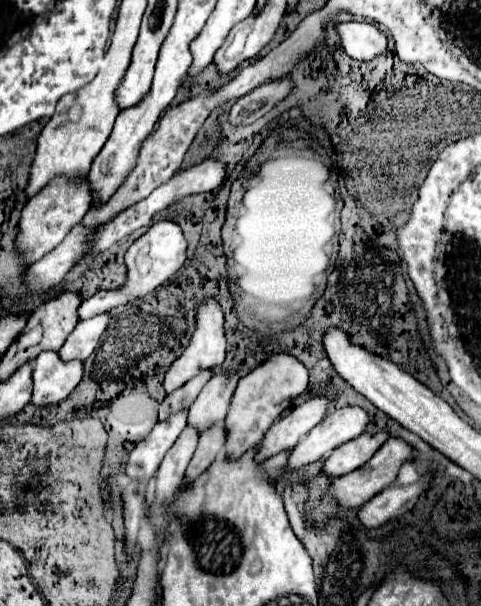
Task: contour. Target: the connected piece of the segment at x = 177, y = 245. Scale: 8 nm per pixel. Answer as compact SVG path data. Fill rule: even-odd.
M161 220L161 222L153 224L125 254L127 274L129 274L125 286L119 288L119 290L99 290L93 296L89 296L87 300L83 300L81 306L77 308L79 320L93 318L101 312L109 312L115 306L121 306L121 304L125 304L129 300L135 300L135 298L143 298L149 292L157 290L163 282L167 282L183 266L185 248L187 248L187 242L185 242L185 236L183 236L183 232L177 224L173 224L169 220Z

